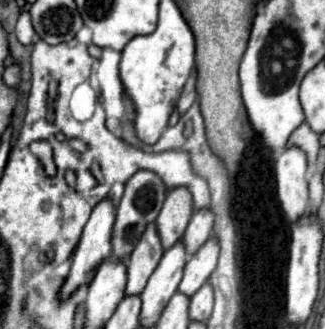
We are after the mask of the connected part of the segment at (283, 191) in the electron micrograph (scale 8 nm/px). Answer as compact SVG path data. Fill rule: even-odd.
M287 147L275 161L275 189L285 217L289 223L297 223L309 203L307 157L299 147Z

